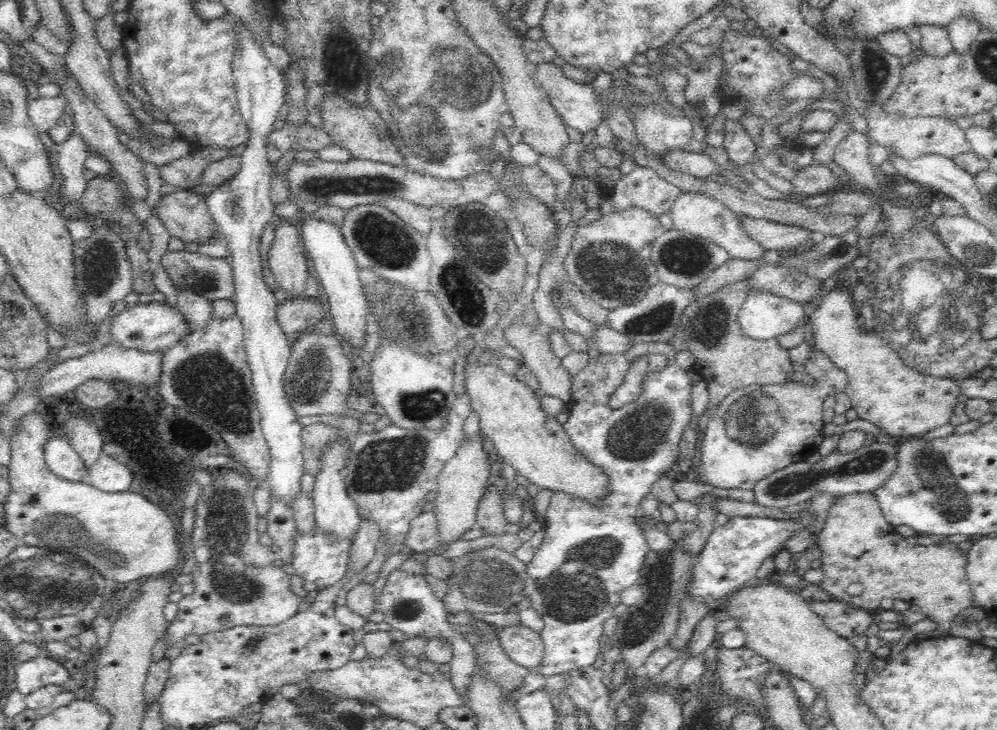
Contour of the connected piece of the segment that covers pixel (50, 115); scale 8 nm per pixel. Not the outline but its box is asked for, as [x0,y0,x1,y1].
[28,95,67,134]

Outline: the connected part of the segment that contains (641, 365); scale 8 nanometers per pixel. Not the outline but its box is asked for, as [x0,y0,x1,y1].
[609,354,666,408]

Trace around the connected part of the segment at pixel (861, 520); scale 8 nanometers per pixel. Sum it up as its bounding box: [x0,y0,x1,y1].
[816,492,973,628]

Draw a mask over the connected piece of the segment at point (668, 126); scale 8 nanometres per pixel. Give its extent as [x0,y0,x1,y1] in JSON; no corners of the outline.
[634,106,694,153]

